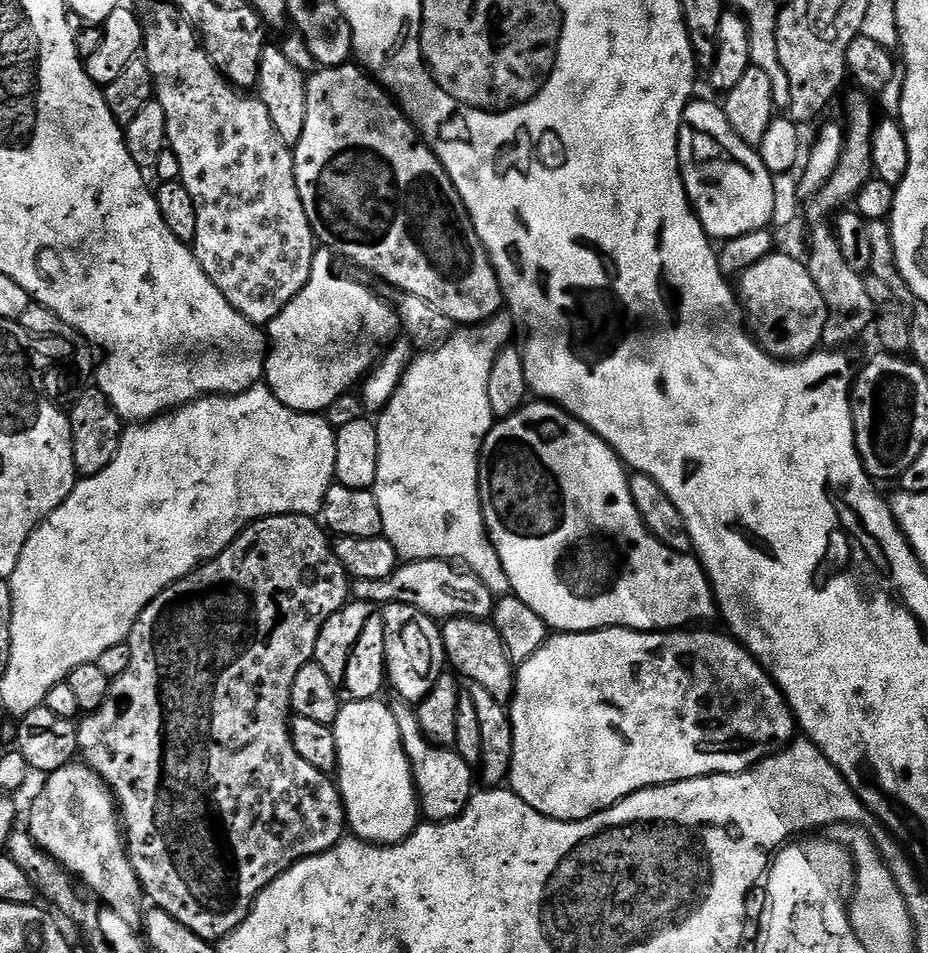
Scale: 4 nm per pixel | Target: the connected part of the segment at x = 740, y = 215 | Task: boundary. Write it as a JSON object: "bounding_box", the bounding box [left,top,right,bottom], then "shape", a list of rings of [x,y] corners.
{"bounding_box":[680,98,774,242],"shape":[[[696,98],[686,106],[680,123],[680,173],[688,200],[709,237],[720,242],[733,240],[742,234],[767,229],[772,224],[774,177],[766,170],[759,151],[746,146],[746,142],[734,134],[734,126],[730,126],[719,103],[711,104],[708,100]]]}

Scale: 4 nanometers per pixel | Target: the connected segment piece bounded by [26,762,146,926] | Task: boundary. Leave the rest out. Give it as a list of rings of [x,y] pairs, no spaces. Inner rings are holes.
[[[83,762],[67,764],[45,780],[48,781],[37,794],[26,825],[33,842],[56,859],[103,907],[112,908],[126,922],[139,925],[146,897],[128,857],[122,816],[112,789]]]

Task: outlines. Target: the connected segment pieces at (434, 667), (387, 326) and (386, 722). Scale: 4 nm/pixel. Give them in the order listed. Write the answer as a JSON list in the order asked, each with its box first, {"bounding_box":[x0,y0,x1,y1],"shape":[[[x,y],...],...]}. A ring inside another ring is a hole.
[{"bounding_box":[382,604,446,706],"shape":[[[385,604],[382,608],[384,614],[384,666],[386,669],[386,680],[397,692],[401,701],[413,706],[419,705],[424,700],[438,682],[440,676],[446,672],[446,657],[444,654],[444,643],[440,633],[440,624],[433,620],[431,616],[422,614],[414,606],[405,604]]]},{"bounding_box":[266,247,398,414],"shape":[[[317,247],[306,286],[302,286],[300,293],[266,326],[266,387],[272,391],[274,398],[278,398],[278,402],[282,402],[282,406],[295,412],[324,414],[338,397],[351,393],[361,383],[362,377],[373,367],[374,360],[368,356],[344,356],[344,347],[354,343],[360,332],[365,332],[372,340],[388,340],[398,332],[395,307],[389,301],[387,304],[378,293],[371,292],[366,285],[356,280],[343,280],[336,273],[332,259],[334,253],[331,248]]]},{"bounding_box":[334,698,422,846],"shape":[[[377,698],[375,700],[354,700],[345,703],[343,707],[341,707],[334,725],[334,731],[336,733],[336,770],[334,779],[340,789],[340,797],[344,803],[344,813],[348,819],[348,828],[355,839],[365,840],[368,844],[379,844],[381,846],[386,844],[401,844],[411,832],[416,831],[422,820],[420,801],[416,794],[416,783],[412,781],[412,771],[408,765],[406,754],[402,750],[402,742],[398,734],[398,726],[394,722],[394,714],[392,713],[391,707],[389,707],[387,703],[384,705],[382,701],[383,699]]]}]

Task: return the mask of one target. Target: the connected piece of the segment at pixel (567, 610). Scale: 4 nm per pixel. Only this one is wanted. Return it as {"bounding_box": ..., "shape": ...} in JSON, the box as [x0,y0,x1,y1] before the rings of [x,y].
{"bounding_box":[480,402,717,632],"shape":[[[551,402],[525,403],[513,416],[504,420],[496,420],[486,434],[484,445],[480,451],[480,505],[484,515],[484,525],[488,527],[488,536],[496,547],[498,558],[502,558],[502,566],[506,570],[506,578],[510,582],[512,592],[548,623],[549,629],[562,632],[599,632],[601,628],[633,628],[635,632],[671,632],[684,630],[695,620],[708,620],[717,615],[716,598],[712,585],[708,583],[708,573],[701,566],[695,555],[683,556],[658,542],[650,534],[648,527],[642,522],[638,510],[634,506],[634,498],[630,498],[628,485],[629,473],[623,460],[607,442],[593,434],[581,420],[576,420],[563,408]]]}

